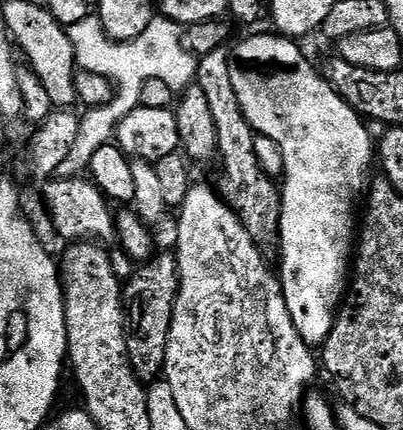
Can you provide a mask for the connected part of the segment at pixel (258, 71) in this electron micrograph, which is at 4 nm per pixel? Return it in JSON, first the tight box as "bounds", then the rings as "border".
{"bounds":[230,32,376,348],"border":[[[277,32],[271,34],[254,34],[251,38],[246,38],[230,58],[230,75],[232,76],[232,88],[236,88],[236,100],[240,100],[240,108],[246,117],[246,123],[254,130],[255,135],[263,134],[268,136],[268,140],[276,140],[280,144],[280,152],[284,156],[284,179],[280,186],[282,196],[282,215],[280,216],[280,228],[278,229],[278,240],[280,251],[282,250],[282,274],[280,270],[280,281],[282,284],[282,295],[284,304],[288,304],[288,316],[292,316],[292,324],[296,324],[296,332],[306,341],[306,345],[311,348],[321,347],[326,341],[326,337],[332,332],[334,321],[338,318],[339,307],[344,301],[344,295],[348,289],[348,271],[352,266],[352,251],[356,246],[356,214],[354,209],[359,209],[360,199],[371,181],[370,165],[376,162],[376,142],[370,139],[370,134],[366,131],[367,123],[362,115],[356,113],[349,104],[343,100],[332,88],[330,81],[325,78],[321,69],[317,70],[312,63],[306,59],[306,54],[301,50],[299,43],[295,39],[287,38]]]}

